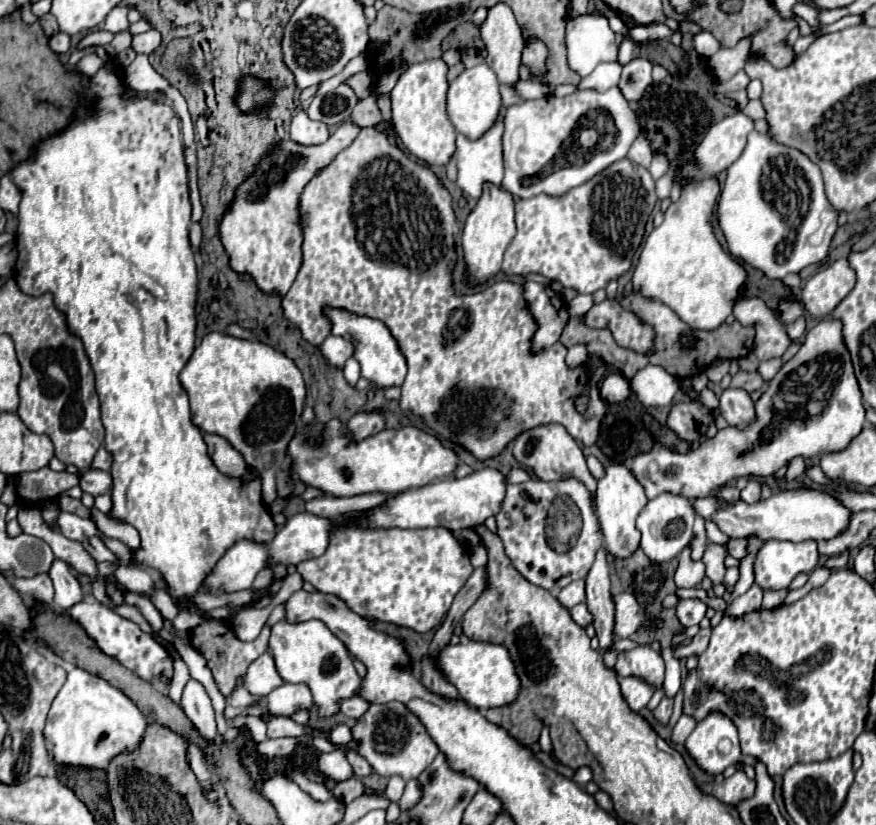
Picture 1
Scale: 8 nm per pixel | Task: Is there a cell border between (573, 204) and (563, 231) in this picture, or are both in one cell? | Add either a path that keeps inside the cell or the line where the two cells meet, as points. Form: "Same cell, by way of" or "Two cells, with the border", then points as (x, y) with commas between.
Same cell, by way of (579, 221)

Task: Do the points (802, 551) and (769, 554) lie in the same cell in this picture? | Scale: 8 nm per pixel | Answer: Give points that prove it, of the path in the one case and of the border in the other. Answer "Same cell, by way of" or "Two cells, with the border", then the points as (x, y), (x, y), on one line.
Same cell, by way of (774, 559)

